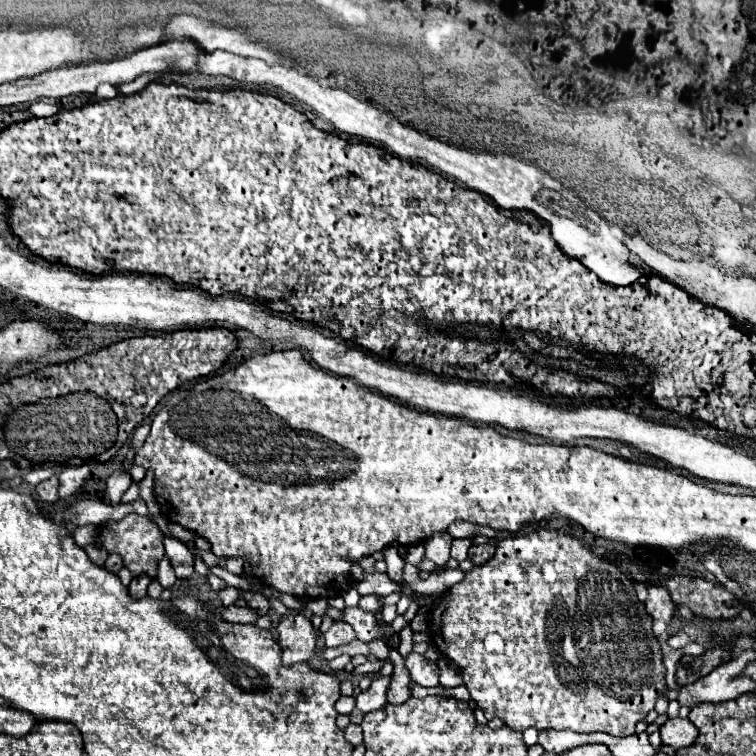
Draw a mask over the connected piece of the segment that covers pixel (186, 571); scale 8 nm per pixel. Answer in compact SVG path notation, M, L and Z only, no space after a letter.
M164 538L166 556L172 562L172 568L178 578L188 578L194 572L194 556L192 552L176 538Z

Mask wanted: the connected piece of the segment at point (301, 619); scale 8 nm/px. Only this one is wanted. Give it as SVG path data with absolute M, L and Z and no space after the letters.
M286 614L276 626L282 648L282 664L292 666L306 662L316 652L316 634L312 622L302 614Z

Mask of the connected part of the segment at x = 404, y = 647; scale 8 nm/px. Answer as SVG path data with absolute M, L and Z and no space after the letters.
M409 625L403 628L399 632L400 636L400 645L398 646L398 651L403 657L408 656L413 650L413 631Z

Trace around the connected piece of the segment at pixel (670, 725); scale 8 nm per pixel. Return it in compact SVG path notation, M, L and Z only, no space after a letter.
M668 718L666 724L660 728L662 734L662 744L668 744L672 748L686 748L694 744L698 730L688 718Z

